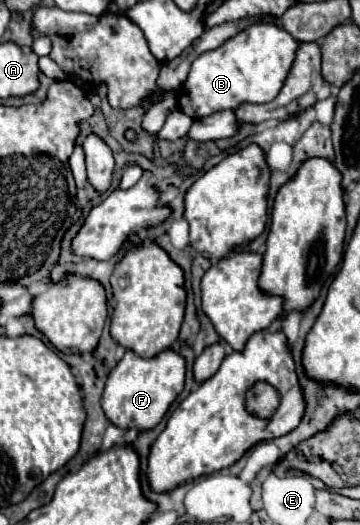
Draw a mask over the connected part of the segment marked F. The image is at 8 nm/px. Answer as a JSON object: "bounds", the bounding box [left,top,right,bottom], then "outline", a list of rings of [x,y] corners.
{"bounds":[102,350,186,432],"outline":[[[128,350],[124,358],[116,364],[116,368],[108,374],[106,388],[102,392],[102,410],[106,418],[122,430],[130,428],[136,428],[140,432],[152,430],[154,426],[160,424],[170,404],[182,392],[184,374],[186,374],[184,358],[174,350],[160,352],[154,358],[140,358]]]}

